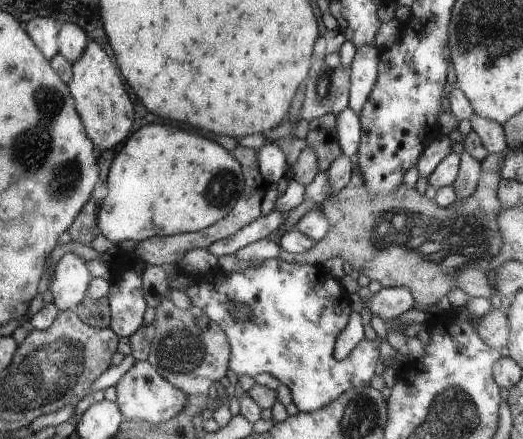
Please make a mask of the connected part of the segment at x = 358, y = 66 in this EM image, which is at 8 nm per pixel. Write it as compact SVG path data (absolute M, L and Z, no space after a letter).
M361 46L356 48L356 54L349 67L350 69L350 92L348 107L359 114L369 100L376 86L380 73L380 52L373 46Z

